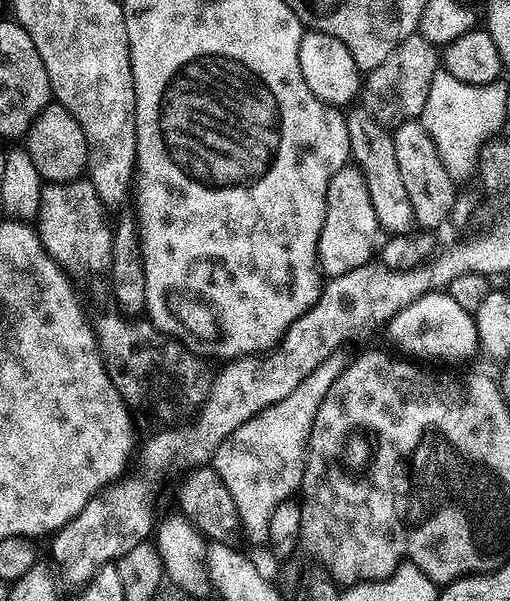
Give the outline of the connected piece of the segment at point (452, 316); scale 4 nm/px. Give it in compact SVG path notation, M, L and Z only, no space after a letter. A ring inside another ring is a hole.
M448 292L420 296L420 300L408 304L408 308L390 319L388 329L391 340L403 350L403 355L426 364L466 362L473 354L479 353L474 315L464 312L464 308L460 308L460 304L456 304Z

